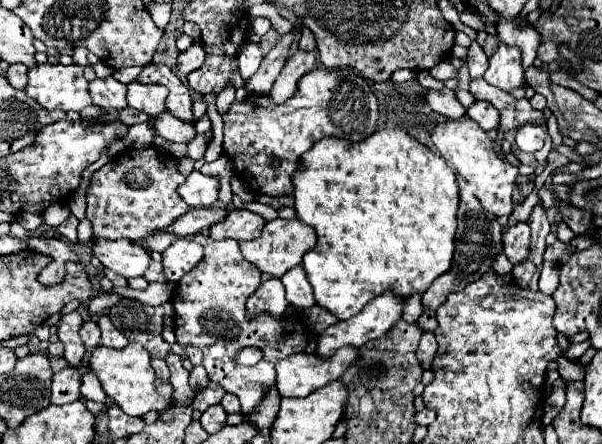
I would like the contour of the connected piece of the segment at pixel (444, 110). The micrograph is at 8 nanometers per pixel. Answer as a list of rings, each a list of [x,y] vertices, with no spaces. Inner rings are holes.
[[[440,89],[440,91],[424,91],[426,103],[440,115],[444,117],[462,117],[466,115],[466,109],[460,105],[460,101],[456,99],[456,91],[454,89]]]

